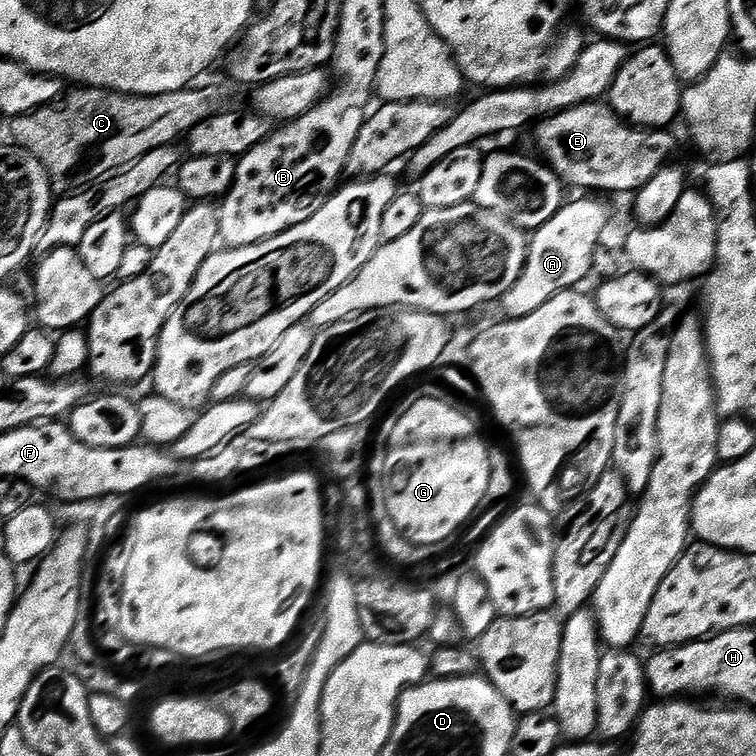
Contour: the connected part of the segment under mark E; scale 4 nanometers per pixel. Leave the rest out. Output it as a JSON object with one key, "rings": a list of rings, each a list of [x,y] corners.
{"rings":[[[604,102],[579,104],[547,116],[535,125],[534,131],[539,155],[561,181],[576,188],[593,188],[596,194],[635,193],[636,189],[646,186],[658,170],[665,168],[676,152],[676,140],[671,131],[637,128],[622,120]]]}

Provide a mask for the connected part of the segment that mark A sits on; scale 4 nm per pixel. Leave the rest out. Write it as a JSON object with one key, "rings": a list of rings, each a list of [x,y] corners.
{"rings":[[[569,199],[542,227],[531,233],[528,242],[528,257],[520,277],[502,298],[505,317],[517,320],[526,314],[534,314],[538,306],[550,302],[554,294],[575,289],[592,272],[594,250],[601,247],[600,235],[608,224],[608,208],[603,199]]]}

